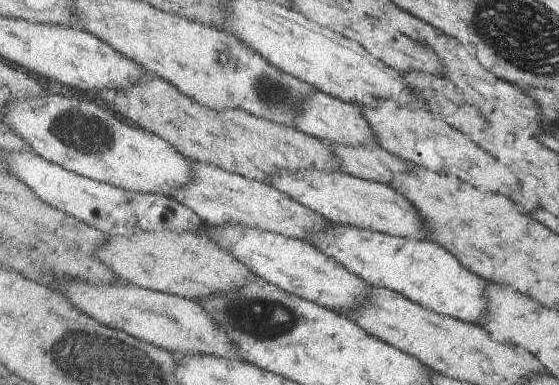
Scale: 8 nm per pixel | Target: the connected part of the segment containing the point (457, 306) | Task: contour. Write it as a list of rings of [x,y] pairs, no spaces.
[[[328,223],[324,232],[310,241],[325,255],[333,257],[367,281],[371,287],[379,286],[405,294],[425,309],[482,326],[487,319],[487,301],[483,297],[487,281],[473,271],[465,269],[453,253],[432,240],[420,240],[387,235],[372,229]]]

